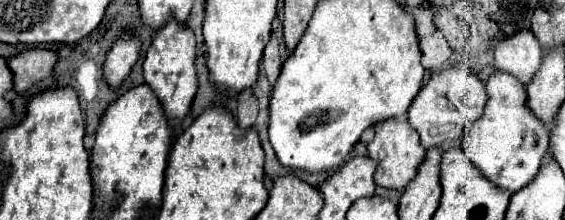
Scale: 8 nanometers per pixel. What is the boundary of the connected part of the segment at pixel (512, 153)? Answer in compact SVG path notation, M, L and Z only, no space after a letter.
M495 71L487 81L485 91L485 113L479 123L475 123L471 131L467 131L467 137L463 141L465 153L485 179L489 179L499 189L515 193L527 187L539 173L543 151L547 151L549 145L549 135L545 127L535 121L531 111L527 111L525 87L519 87L513 75L503 75L501 71Z

